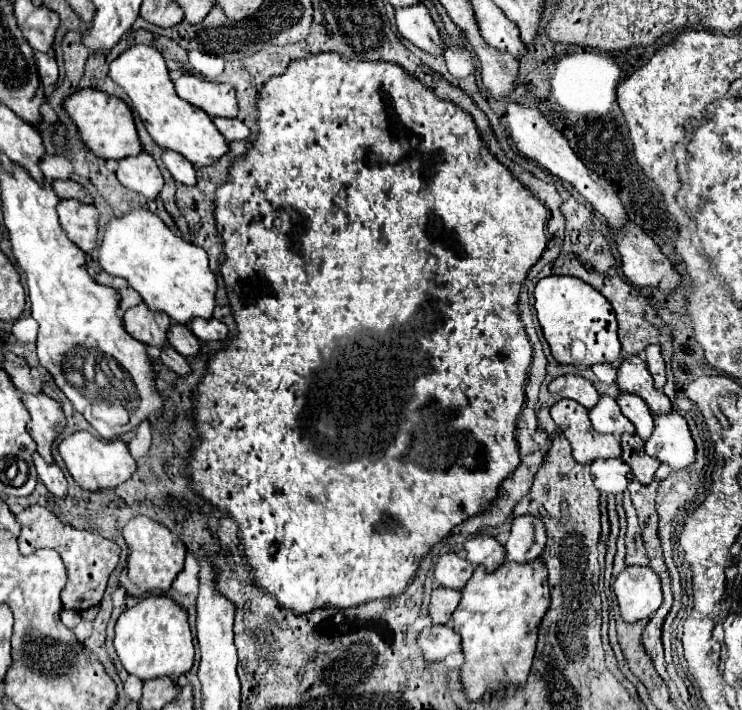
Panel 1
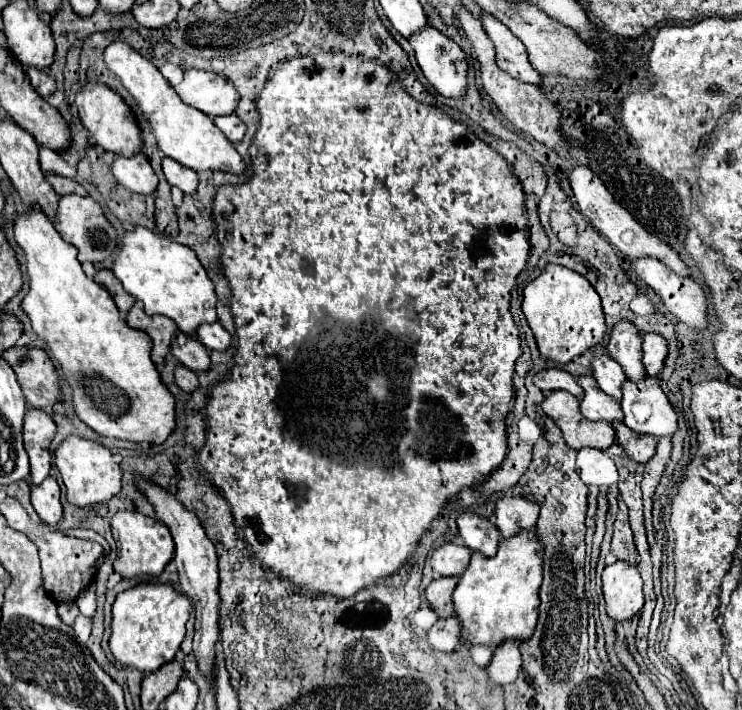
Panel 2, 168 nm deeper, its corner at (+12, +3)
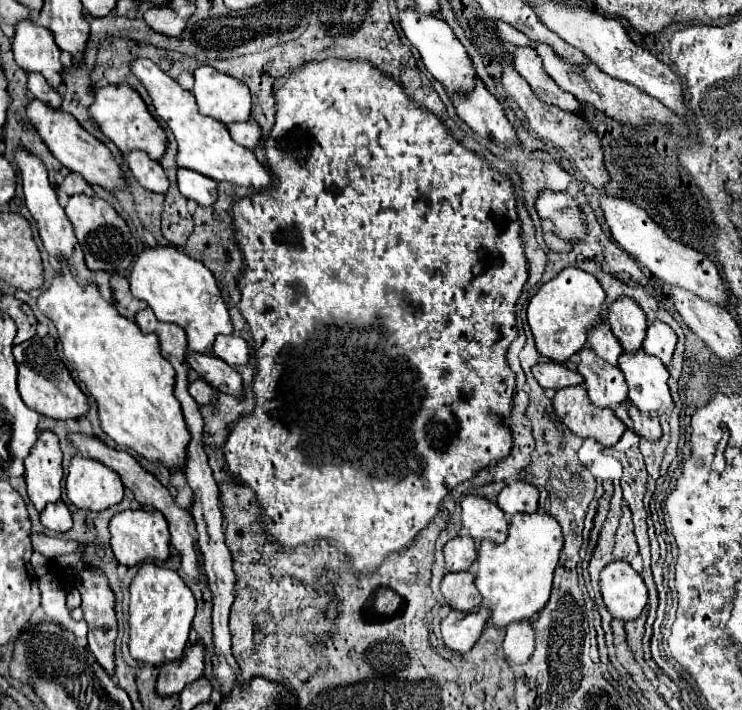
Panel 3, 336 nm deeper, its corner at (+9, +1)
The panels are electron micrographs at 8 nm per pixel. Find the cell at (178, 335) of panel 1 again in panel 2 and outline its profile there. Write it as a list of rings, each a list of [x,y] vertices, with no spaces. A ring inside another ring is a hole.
[[[186,333],[176,335],[176,339],[172,343],[172,355],[182,365],[192,369],[194,373],[202,373],[202,371],[208,371],[212,367],[208,349],[196,337],[186,335]]]

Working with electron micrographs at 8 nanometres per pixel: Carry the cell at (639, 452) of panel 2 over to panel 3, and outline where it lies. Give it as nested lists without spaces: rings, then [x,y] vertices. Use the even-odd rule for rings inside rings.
[[[623,403],[623,407],[615,409],[615,415],[627,425],[627,429],[635,431],[639,437],[655,443],[661,439],[661,427],[657,415],[639,415],[631,403]]]

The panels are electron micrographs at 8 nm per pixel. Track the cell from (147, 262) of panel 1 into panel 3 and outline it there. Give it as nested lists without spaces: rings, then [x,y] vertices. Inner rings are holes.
[[[171,245],[147,247],[137,257],[129,273],[131,293],[145,301],[159,321],[175,323],[185,329],[187,345],[195,353],[211,351],[211,345],[219,333],[233,333],[229,311],[221,299],[221,291],[213,273],[197,259],[177,251]]]

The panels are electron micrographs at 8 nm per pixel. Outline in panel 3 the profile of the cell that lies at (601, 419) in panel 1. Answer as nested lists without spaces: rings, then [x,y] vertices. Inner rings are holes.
[[[591,349],[581,351],[581,363],[577,373],[585,379],[585,389],[589,399],[599,409],[615,409],[627,399],[627,385],[623,385],[623,375],[619,367],[607,367]]]

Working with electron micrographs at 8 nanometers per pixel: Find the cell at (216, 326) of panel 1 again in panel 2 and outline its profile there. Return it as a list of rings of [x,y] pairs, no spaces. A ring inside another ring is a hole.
[[[216,321],[216,323],[204,323],[196,331],[198,339],[212,351],[226,351],[232,343],[230,333]]]

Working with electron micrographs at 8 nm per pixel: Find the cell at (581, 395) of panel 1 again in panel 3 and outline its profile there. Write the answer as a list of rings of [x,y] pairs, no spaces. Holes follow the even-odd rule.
[[[537,363],[531,371],[543,389],[563,389],[583,383],[583,377],[577,371],[571,371],[559,363]]]

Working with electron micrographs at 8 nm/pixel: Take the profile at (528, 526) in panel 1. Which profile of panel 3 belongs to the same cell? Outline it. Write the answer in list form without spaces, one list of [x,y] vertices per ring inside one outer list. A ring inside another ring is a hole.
[[[509,483],[499,495],[497,495],[497,505],[505,513],[505,519],[511,521],[515,513],[533,513],[537,511],[537,499],[539,491],[533,485],[527,483]]]

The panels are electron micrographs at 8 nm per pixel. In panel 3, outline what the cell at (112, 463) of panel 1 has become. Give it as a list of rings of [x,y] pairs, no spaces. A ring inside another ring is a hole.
[[[83,455],[71,459],[65,489],[69,501],[87,511],[103,511],[123,499],[121,477],[101,461]]]

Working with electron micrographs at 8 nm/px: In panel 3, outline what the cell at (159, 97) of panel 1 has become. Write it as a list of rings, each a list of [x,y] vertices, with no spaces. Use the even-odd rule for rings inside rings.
[[[135,59],[135,61],[131,61],[129,67],[131,67],[131,73],[147,89],[157,115],[167,123],[167,127],[171,129],[171,133],[177,141],[177,165],[185,167],[185,169],[177,171],[177,185],[179,185],[179,191],[183,197],[193,199],[199,205],[211,205],[211,203],[215,203],[215,195],[217,195],[215,181],[229,181],[235,185],[255,187],[255,189],[263,189],[271,183],[269,171],[257,161],[253,151],[237,145],[229,137],[229,131],[221,121],[215,121],[211,117],[199,113],[191,91],[183,89],[175,79],[165,75],[149,59]]]

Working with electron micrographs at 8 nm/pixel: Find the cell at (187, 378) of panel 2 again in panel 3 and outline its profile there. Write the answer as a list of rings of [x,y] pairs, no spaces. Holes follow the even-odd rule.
[[[197,379],[197,381],[189,383],[189,393],[191,393],[191,397],[193,397],[199,405],[213,403],[213,399],[215,399],[215,389],[213,389],[207,381],[203,381],[203,379]]]

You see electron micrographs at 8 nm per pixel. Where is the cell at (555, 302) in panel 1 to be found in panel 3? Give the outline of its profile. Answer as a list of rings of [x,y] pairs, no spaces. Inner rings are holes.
[[[565,267],[551,281],[543,283],[527,305],[527,321],[533,331],[537,351],[555,363],[565,363],[573,353],[583,349],[589,329],[601,321],[603,303],[605,291],[593,275],[577,267]]]

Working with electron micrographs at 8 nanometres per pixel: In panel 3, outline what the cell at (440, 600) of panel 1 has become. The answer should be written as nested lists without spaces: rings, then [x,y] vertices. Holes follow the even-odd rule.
[[[469,571],[465,573],[447,573],[441,581],[441,593],[443,599],[451,609],[457,611],[473,611],[481,605],[479,591],[475,591],[473,575]]]

